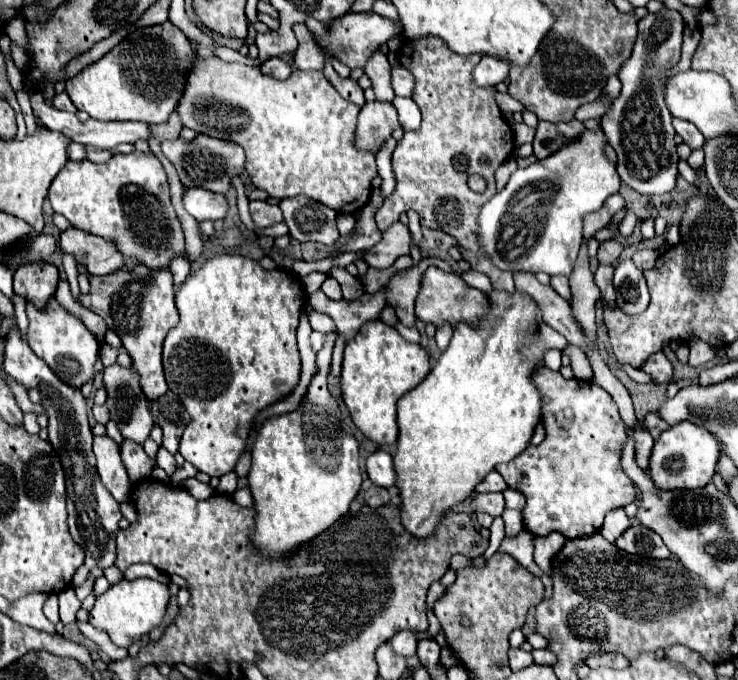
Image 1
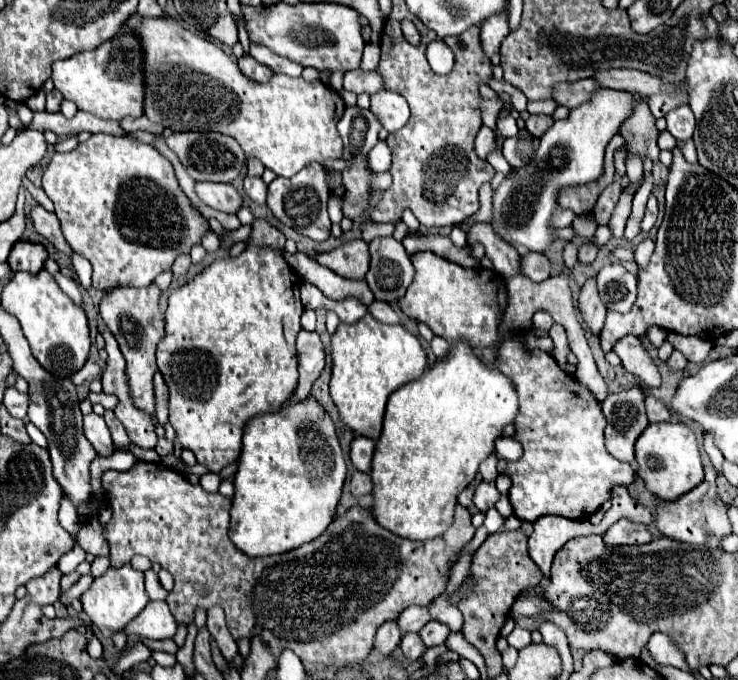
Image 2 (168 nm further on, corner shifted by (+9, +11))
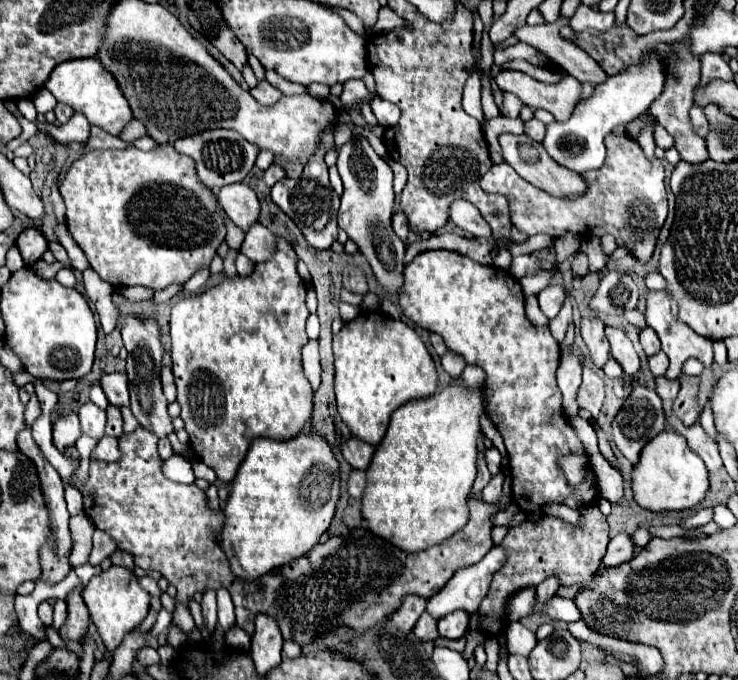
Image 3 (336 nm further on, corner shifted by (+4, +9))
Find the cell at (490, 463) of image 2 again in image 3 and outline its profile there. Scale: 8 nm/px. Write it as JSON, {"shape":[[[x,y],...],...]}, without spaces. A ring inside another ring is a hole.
{"shape":[[[495,447],[487,449],[487,453],[485,453],[485,461],[487,461],[487,467],[489,467],[491,475],[497,475],[497,473],[501,471],[501,455],[499,455],[499,451],[497,451]]]}

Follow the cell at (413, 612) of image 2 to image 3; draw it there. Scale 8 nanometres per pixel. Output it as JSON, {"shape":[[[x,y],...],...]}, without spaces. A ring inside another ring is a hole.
{"shape":[[[495,545],[479,563],[459,569],[437,595],[427,599],[427,613],[437,621],[459,609],[467,611],[469,615],[475,613],[489,591],[493,573],[503,563],[505,551],[501,545]]]}

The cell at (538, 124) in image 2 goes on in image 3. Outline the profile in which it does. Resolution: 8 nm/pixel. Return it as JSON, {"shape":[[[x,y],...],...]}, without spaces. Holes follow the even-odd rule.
{"shape":[[[531,119],[525,123],[525,133],[533,139],[533,141],[543,141],[545,137],[545,123],[541,123],[539,119]]]}

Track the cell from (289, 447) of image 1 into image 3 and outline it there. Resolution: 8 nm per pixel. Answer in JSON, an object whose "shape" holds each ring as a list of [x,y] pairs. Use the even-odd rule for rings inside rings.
{"shape":[[[307,425],[301,433],[285,441],[273,441],[259,437],[251,443],[245,461],[241,463],[229,501],[225,505],[227,523],[223,527],[223,551],[231,559],[231,569],[241,579],[257,579],[269,573],[275,567],[281,567],[305,553],[319,541],[319,537],[329,529],[331,519],[335,515],[341,493],[341,465],[331,451],[331,445],[323,439],[313,425]]]}

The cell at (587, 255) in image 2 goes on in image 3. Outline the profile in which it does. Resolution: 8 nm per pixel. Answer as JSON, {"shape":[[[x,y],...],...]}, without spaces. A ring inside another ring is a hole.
{"shape":[[[579,251],[579,253],[575,253],[573,263],[571,263],[571,269],[573,269],[575,273],[579,273],[581,277],[583,277],[583,275],[587,275],[587,271],[589,271],[589,269],[587,269],[587,255],[585,255],[585,253],[581,253],[581,251]]]}

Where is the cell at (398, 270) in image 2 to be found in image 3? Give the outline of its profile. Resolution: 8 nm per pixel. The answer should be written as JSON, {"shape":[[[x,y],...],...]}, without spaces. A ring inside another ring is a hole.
{"shape":[[[353,133],[353,137],[339,147],[337,169],[343,179],[343,195],[341,207],[337,215],[339,227],[357,243],[357,247],[365,253],[377,283],[389,293],[399,295],[403,289],[403,271],[405,271],[405,243],[399,241],[391,229],[391,215],[395,205],[393,193],[393,171],[391,167],[373,151],[369,139]]]}

